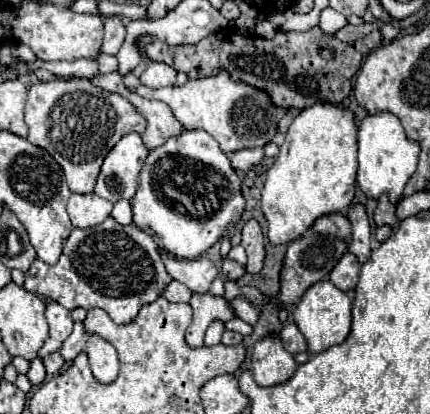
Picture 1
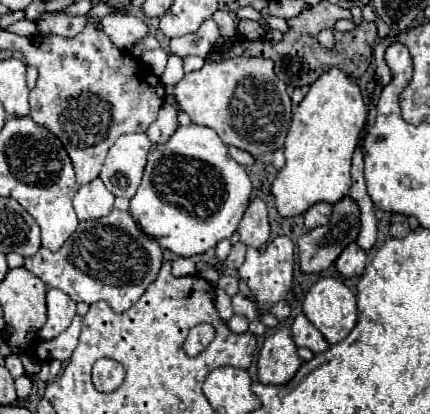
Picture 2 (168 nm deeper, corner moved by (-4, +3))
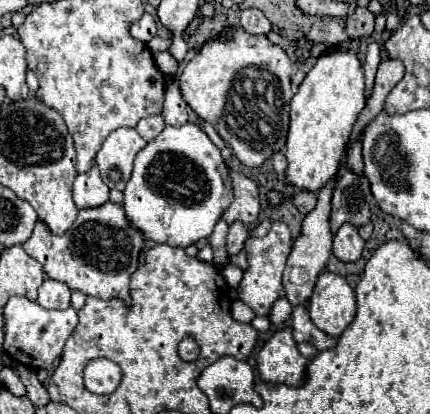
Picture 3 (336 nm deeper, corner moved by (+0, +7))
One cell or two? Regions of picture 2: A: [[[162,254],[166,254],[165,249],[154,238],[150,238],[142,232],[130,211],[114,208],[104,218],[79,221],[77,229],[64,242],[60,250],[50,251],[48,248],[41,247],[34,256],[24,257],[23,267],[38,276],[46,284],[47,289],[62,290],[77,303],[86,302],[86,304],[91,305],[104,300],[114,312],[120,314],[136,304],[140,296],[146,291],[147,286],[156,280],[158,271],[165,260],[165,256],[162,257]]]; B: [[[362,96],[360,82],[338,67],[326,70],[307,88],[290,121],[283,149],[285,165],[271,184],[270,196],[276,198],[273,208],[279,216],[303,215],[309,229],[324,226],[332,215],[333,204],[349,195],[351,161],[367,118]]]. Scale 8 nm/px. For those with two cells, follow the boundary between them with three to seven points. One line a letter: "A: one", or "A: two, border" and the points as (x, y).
A: one
B: two, border (332, 205), (328, 202), (317, 201), (303, 215)

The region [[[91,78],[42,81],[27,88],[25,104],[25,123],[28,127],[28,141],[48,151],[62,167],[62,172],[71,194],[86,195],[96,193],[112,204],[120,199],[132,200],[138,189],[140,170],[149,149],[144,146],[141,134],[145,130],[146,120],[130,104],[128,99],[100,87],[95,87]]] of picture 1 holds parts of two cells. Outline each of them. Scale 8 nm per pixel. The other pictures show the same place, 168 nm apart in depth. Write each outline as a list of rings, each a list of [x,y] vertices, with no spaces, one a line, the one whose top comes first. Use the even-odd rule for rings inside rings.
[[[75,78],[67,80],[42,81],[27,88],[25,104],[25,123],[28,127],[28,141],[48,151],[53,159],[62,167],[62,172],[71,194],[86,195],[95,189],[101,165],[108,152],[127,133],[142,134],[145,130],[146,120],[130,104],[128,99],[111,92],[106,92],[100,87],[95,87],[91,78]]]
[[[141,134],[124,135],[106,155],[93,193],[112,204],[120,199],[132,200],[148,155],[149,149],[144,146]]]

